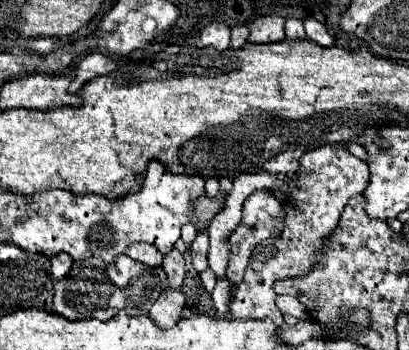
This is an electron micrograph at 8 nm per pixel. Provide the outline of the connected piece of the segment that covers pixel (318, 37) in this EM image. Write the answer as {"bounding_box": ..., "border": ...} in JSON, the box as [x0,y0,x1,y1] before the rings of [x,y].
{"bounding_box":[305,17,333,45],"border":[[[313,17],[305,19],[305,31],[307,31],[307,39],[315,41],[317,45],[333,45],[333,37],[329,35],[329,31],[325,29],[323,23],[319,23]]]}

